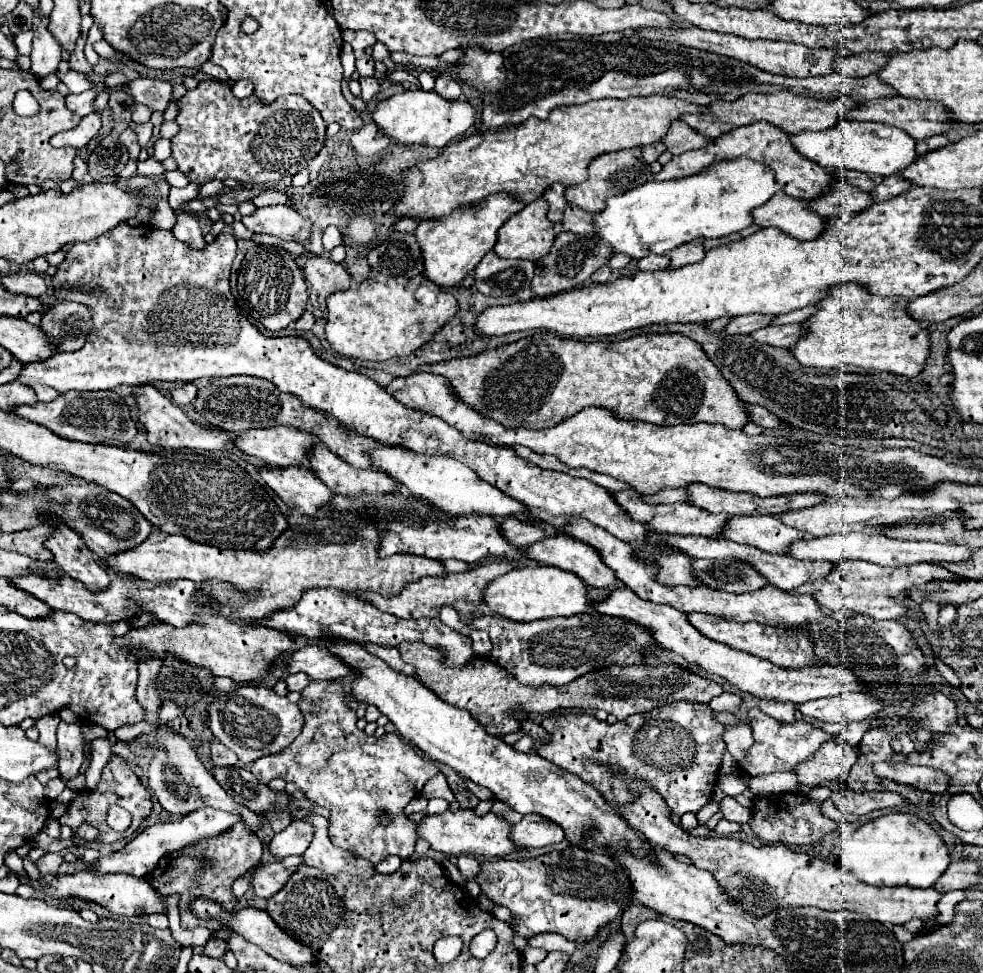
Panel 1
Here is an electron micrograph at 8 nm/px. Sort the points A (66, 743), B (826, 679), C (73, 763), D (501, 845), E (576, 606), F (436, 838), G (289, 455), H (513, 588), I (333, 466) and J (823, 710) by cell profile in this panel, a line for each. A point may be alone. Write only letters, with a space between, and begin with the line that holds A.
A C
B
D F
E H
G
I
J

